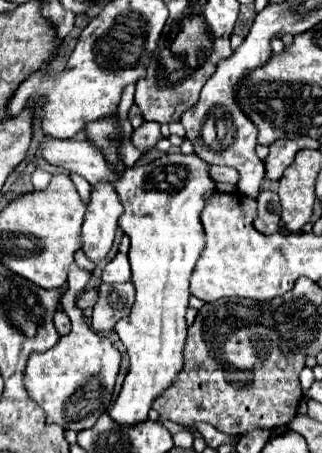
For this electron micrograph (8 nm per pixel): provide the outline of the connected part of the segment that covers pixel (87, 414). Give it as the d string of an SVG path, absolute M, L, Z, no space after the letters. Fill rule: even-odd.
M71 264L67 278L69 292L61 296L61 306L69 314L73 328L47 352L35 352L33 356L29 356L25 370L25 388L31 400L41 404L41 408L45 410L47 424L57 424L65 430L71 428L75 432L93 428L97 418L109 410L121 362L119 350L105 336L93 332L83 320L83 312L75 308L75 298L85 288L89 276L91 274L77 268L77 264Z

